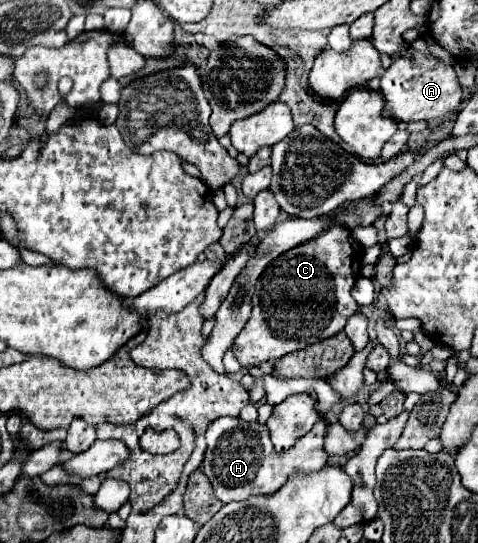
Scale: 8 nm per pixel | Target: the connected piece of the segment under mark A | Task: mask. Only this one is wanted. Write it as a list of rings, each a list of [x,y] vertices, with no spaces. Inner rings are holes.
[[[405,49],[405,55],[393,59],[391,67],[383,71],[379,91],[385,99],[383,113],[397,121],[431,121],[441,119],[461,103],[461,85],[453,65],[443,63],[431,53]]]

